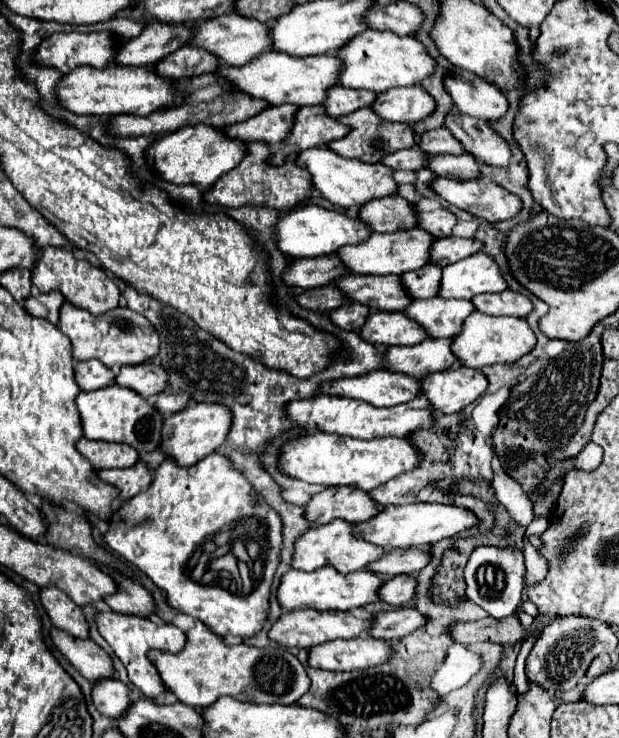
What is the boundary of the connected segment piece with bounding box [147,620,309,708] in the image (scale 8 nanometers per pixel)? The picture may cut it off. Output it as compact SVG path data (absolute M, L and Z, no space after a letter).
M195 620L195 626L185 634L185 648L177 654L151 650L147 658L155 664L165 688L187 706L211 706L221 696L233 696L241 702L287 706L295 704L309 690L309 676L305 668L283 646L255 648L247 644L237 644L229 648L223 644L221 636L215 636L199 620Z

